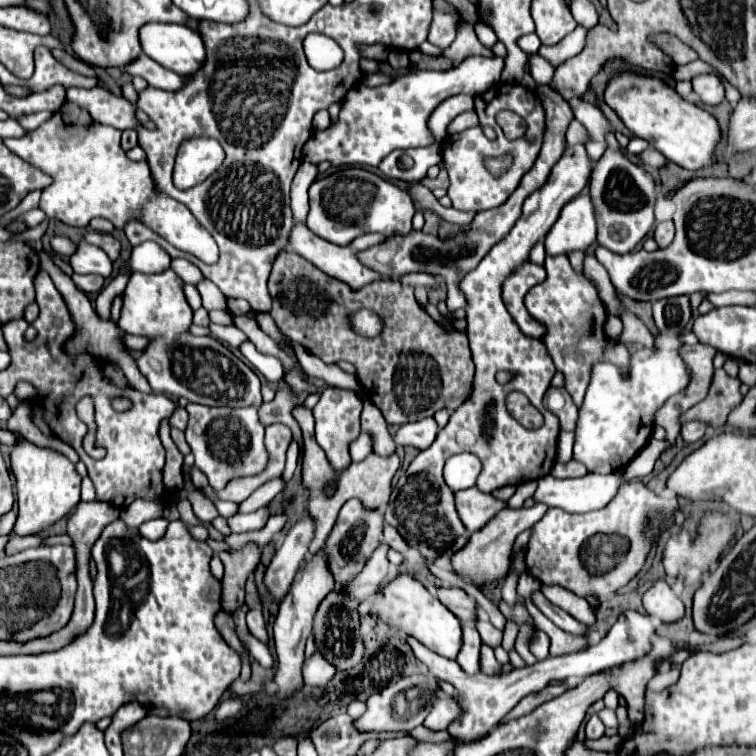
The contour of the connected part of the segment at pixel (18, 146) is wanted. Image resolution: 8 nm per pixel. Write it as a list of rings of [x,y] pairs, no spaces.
[[[63,105],[47,123],[25,137],[3,139],[13,153],[53,177],[51,187],[43,189],[39,201],[49,219],[59,219],[71,227],[87,227],[93,217],[105,217],[121,229],[129,219],[139,217],[177,249],[195,255],[203,263],[217,263],[219,249],[209,231],[193,219],[183,203],[155,193],[149,165],[127,159],[119,141],[119,129],[95,123],[87,111],[75,105]]]

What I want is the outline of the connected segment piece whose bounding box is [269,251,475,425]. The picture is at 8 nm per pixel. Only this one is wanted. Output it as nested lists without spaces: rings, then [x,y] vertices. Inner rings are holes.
[[[283,251],[281,257],[275,259],[275,267],[269,277],[269,293],[273,295],[271,317],[277,327],[325,363],[353,363],[369,399],[381,409],[387,423],[405,425],[433,417],[439,409],[453,413],[471,397],[475,365],[467,335],[459,331],[445,333],[429,313],[417,305],[413,291],[407,287],[381,281],[353,291],[347,283],[327,277],[323,271],[313,267],[313,263],[301,259],[301,255]],[[313,283],[319,291],[319,299],[327,301],[327,307],[323,305],[323,313],[321,309],[315,309],[315,317]],[[357,307],[369,307],[385,319],[383,335],[377,339],[357,339],[357,335],[345,327],[345,315]]]

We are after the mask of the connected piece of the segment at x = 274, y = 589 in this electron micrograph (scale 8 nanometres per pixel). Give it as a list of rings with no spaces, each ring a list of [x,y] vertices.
[[[307,517],[287,531],[283,545],[275,551],[275,557],[265,571],[265,587],[273,601],[279,603],[293,585],[299,565],[307,557],[311,537],[313,537],[313,519]]]

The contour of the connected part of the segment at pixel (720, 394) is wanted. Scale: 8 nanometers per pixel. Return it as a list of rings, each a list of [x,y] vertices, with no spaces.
[[[717,369],[713,375],[709,395],[685,413],[683,423],[691,419],[701,419],[711,427],[723,427],[727,423],[729,413],[743,401],[739,387],[739,377],[731,377],[723,369]]]

